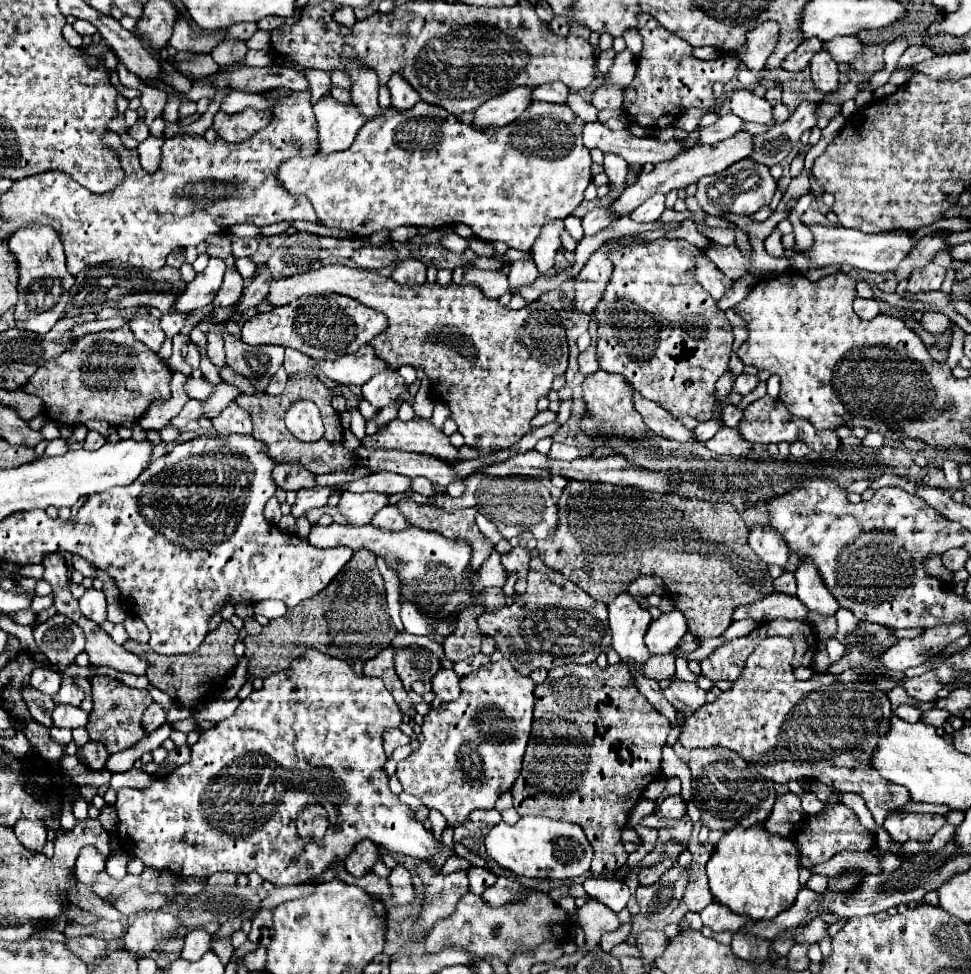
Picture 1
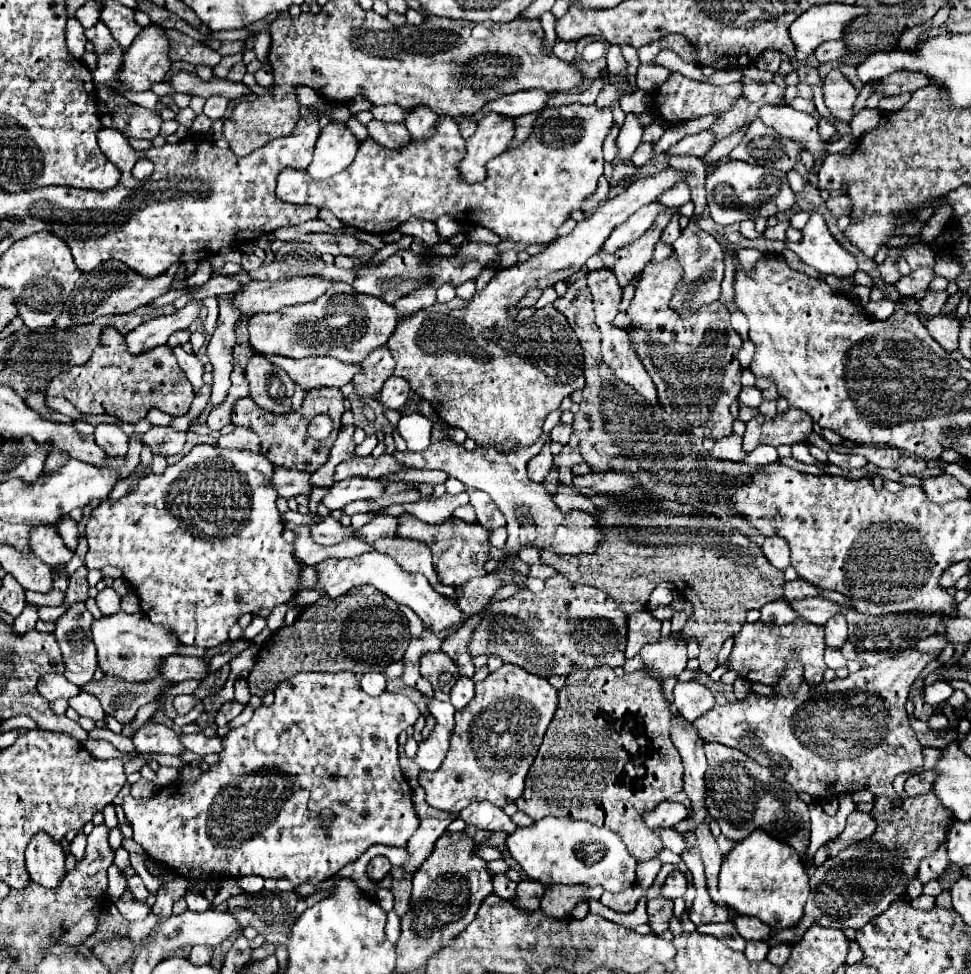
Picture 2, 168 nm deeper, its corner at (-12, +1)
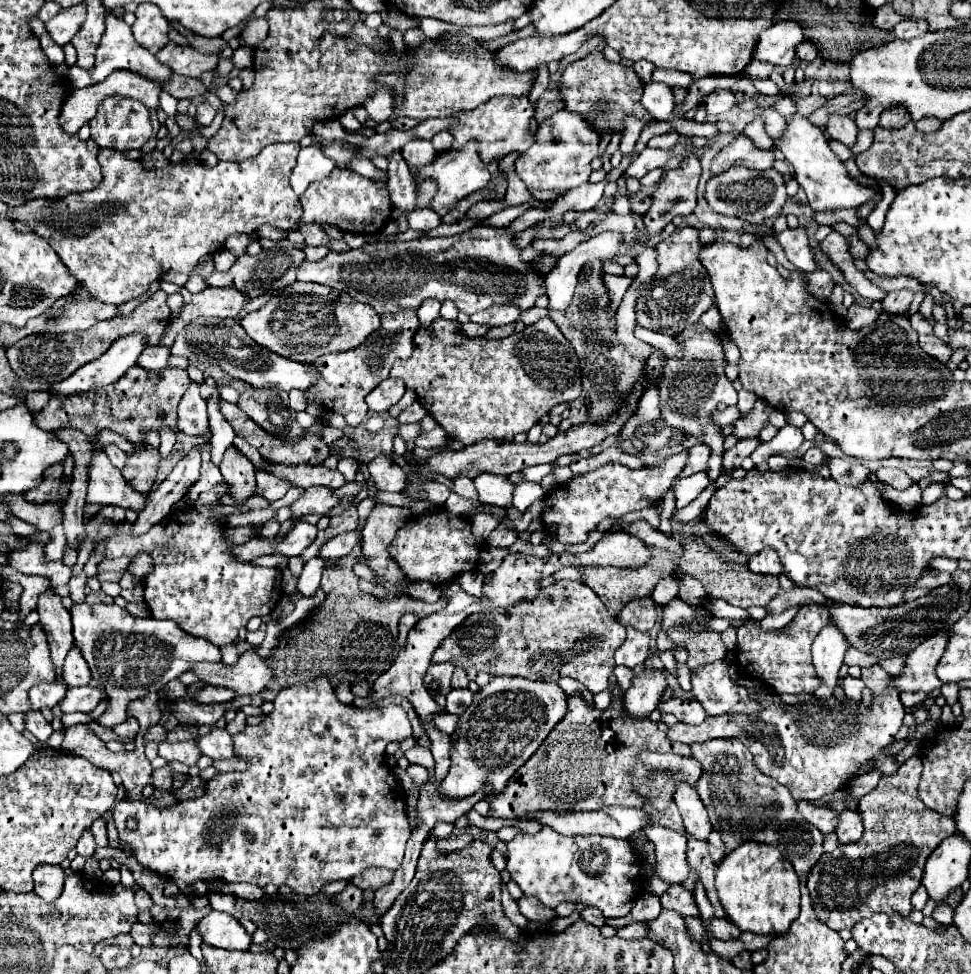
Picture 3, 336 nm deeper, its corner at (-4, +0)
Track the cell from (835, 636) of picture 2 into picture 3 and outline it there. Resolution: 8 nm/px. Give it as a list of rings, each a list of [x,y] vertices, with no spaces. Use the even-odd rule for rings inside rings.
[[[834,626],[822,628],[822,632],[812,644],[814,668],[820,678],[820,686],[814,692],[816,698],[828,700],[834,696],[834,688],[840,684],[838,670],[842,666],[846,650],[848,650],[848,642],[840,630],[836,630]]]

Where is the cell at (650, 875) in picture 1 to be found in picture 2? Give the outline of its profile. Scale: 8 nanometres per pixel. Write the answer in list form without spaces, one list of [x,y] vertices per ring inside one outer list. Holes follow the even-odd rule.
[[[672,871],[666,877],[664,885],[662,885],[662,895],[664,897],[670,897],[670,899],[678,899],[678,897],[682,897],[686,893],[686,887],[688,887],[688,881],[686,881],[684,873]]]

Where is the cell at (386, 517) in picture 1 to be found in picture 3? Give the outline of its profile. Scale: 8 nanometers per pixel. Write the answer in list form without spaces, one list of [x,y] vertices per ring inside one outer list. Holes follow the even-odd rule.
[[[344,532],[344,534],[340,534],[340,536],[330,538],[330,540],[318,550],[318,556],[324,558],[324,560],[328,560],[328,558],[344,558],[356,544],[358,544],[356,532]]]

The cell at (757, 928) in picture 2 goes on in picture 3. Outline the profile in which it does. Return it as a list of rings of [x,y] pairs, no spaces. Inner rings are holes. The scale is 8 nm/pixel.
[[[712,918],[708,928],[710,928],[712,936],[718,940],[734,940],[740,934],[740,930],[728,918]]]

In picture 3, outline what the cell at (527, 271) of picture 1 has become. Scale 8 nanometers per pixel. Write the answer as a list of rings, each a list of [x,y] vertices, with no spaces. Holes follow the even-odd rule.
[[[494,306],[494,308],[488,308],[486,312],[482,310],[480,314],[472,314],[470,320],[476,322],[476,324],[488,324],[488,328],[494,328],[494,326],[504,326],[504,324],[510,324],[510,322],[516,322],[520,316],[520,312],[514,308],[514,306]]]

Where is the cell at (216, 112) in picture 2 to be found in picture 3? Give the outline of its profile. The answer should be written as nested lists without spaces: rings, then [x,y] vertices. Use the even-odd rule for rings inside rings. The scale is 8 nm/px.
[[[208,102],[200,104],[198,110],[196,110],[196,122],[198,122],[200,126],[210,126],[210,122],[214,120],[214,116],[216,116],[216,110],[214,110]]]

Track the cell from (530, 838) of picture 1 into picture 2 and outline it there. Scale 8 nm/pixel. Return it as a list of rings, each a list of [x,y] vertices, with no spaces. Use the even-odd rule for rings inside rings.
[[[544,817],[530,827],[518,827],[508,835],[506,847],[524,873],[544,885],[586,883],[590,887],[602,885],[606,891],[620,893],[632,887],[636,879],[636,859],[628,853],[620,837],[590,821]]]

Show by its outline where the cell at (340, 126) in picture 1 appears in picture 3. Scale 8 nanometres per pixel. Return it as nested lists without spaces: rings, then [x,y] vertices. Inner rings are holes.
[[[312,144],[300,150],[298,162],[290,176],[290,186],[300,196],[312,182],[324,180],[332,170],[334,170],[334,162],[324,156],[320,146]]]

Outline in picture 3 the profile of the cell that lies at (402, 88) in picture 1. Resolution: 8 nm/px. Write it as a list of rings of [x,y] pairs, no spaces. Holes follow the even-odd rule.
[[[410,140],[404,148],[402,148],[402,158],[406,158],[410,168],[420,168],[426,166],[430,162],[434,162],[436,158],[436,150],[432,146],[430,140]]]

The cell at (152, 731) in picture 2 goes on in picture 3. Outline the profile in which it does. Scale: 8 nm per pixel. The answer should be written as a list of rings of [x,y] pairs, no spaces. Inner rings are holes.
[[[194,740],[190,742],[176,742],[176,744],[168,744],[168,742],[162,742],[160,744],[160,756],[164,756],[168,762],[184,762],[188,766],[194,766],[198,762],[198,758],[202,756],[198,744]]]

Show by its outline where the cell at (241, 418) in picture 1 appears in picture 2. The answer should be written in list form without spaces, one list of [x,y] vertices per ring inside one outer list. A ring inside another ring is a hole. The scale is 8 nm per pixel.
[[[234,427],[232,433],[222,435],[218,439],[220,447],[232,447],[232,449],[250,449],[250,451],[260,451],[260,441],[258,435],[252,429],[244,427]]]

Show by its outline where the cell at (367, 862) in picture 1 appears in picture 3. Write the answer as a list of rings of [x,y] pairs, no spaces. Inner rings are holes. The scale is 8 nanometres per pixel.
[[[368,868],[364,874],[356,876],[352,880],[352,884],[356,884],[362,890],[378,890],[378,888],[386,886],[386,882],[392,882],[392,878],[394,878],[392,874],[394,872],[386,870],[386,868]]]

